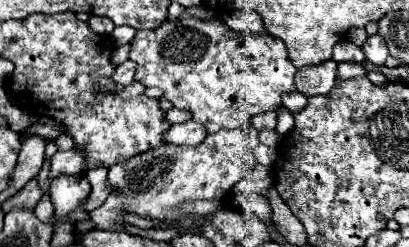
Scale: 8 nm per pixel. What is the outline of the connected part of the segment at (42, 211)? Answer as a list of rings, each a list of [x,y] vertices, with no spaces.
[[[42,196],[42,198],[40,198],[38,206],[34,208],[34,214],[36,214],[38,218],[42,218],[42,220],[48,220],[48,218],[54,214],[54,206],[52,206],[52,202],[50,202],[50,196]]]

